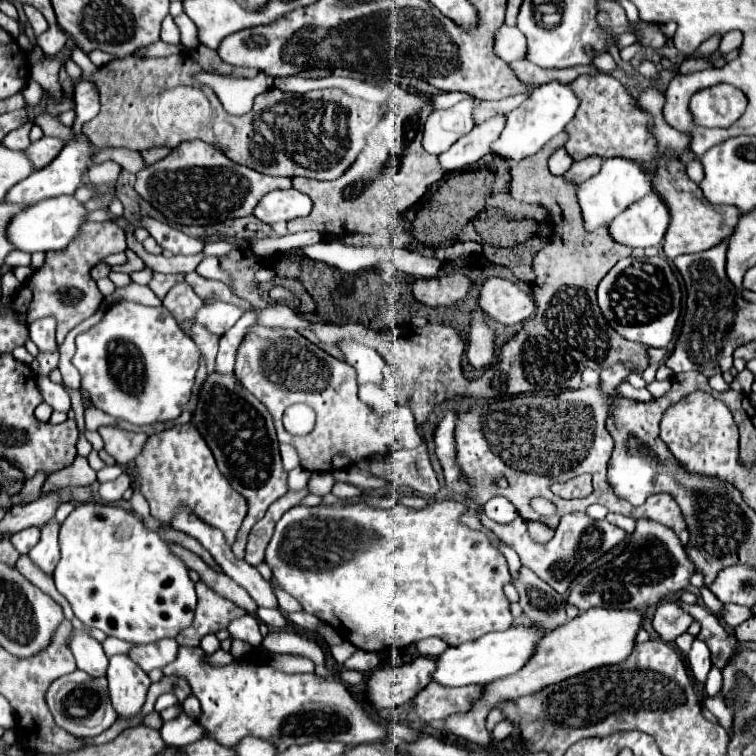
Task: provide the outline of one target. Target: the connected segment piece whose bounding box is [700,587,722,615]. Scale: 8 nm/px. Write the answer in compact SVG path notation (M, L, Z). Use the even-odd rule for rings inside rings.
M700 587L700 597L702 597L704 605L706 605L708 609L712 609L712 613L714 613L714 615L720 615L722 603L718 601L718 597L716 597L708 587Z

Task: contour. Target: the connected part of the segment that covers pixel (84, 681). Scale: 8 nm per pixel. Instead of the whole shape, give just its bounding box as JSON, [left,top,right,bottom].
[46,669,116,737]

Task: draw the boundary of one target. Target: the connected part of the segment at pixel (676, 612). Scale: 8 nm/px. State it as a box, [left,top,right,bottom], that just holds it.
[652,601,692,641]

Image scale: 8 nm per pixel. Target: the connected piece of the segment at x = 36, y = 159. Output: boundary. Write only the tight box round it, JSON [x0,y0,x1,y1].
[24,137,64,169]

